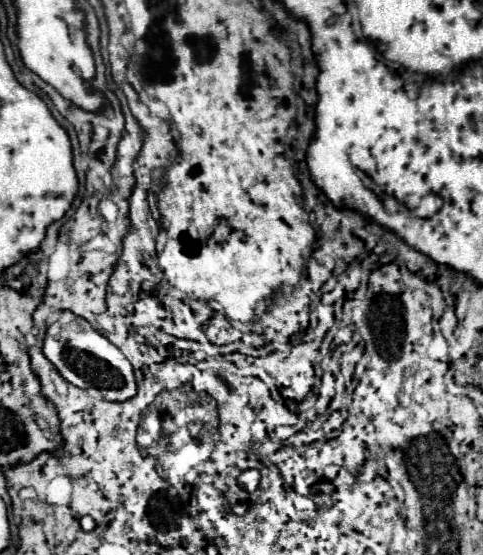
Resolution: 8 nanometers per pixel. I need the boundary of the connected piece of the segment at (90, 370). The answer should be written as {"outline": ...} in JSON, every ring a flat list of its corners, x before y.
{"outline":[[63,311,59,319,47,327,43,353,69,383,79,389,95,387,101,391,105,401,123,403,137,393,135,373,127,357,107,337,99,335,83,317,77,317,69,311]]}

